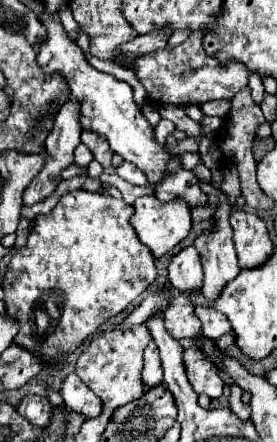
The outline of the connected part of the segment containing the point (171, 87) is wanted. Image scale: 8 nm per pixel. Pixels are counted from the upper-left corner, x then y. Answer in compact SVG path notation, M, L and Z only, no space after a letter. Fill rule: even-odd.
M193 32L189 38L175 46L175 48L163 48L153 54L145 54L135 62L135 74L139 82L145 86L147 96L157 104L205 104L211 100L231 98L239 90L247 86L249 72L243 68L243 64L227 64L221 66L213 56L207 56L203 50L203 32Z

